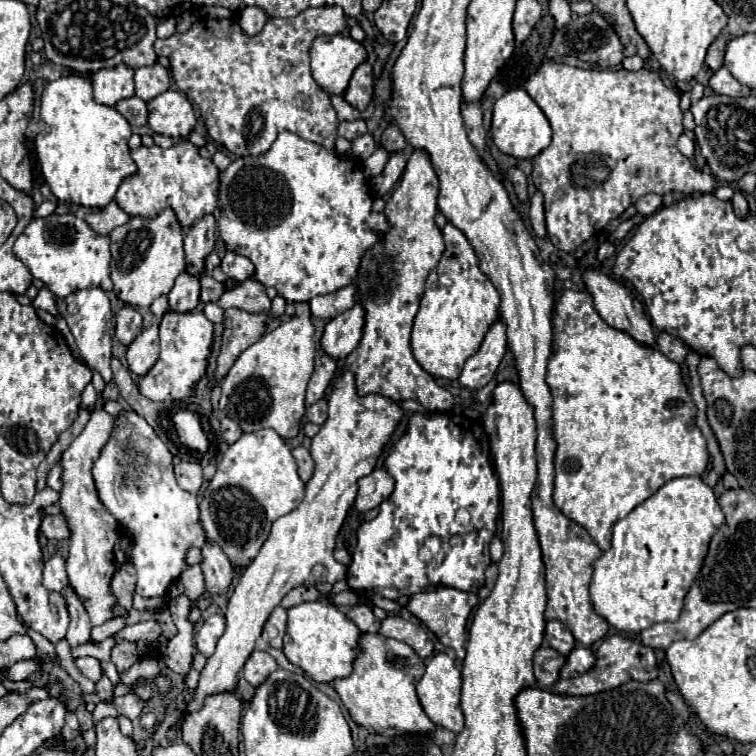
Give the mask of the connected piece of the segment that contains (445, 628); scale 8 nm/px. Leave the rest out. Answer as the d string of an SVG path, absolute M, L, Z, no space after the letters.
M431 586L431 588L425 588L423 592L411 594L407 602L407 610L413 616L417 616L431 632L435 632L435 636L443 646L453 648L457 654L457 660L461 662L465 658L465 624L475 604L477 604L477 594L463 592L457 588L447 588L447 586Z

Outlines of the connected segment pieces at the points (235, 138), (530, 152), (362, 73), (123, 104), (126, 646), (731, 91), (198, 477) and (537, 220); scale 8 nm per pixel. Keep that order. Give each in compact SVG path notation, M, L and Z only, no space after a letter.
M339 6L307 8L295 18L271 18L265 24L265 28L255 36L247 36L235 16L221 20L197 20L187 32L181 34L177 32L171 38L157 40L155 52L157 56L169 58L171 76L177 88L185 92L187 98L199 106L209 136L217 144L225 146L229 152L239 156L261 156L271 148L277 134L283 130L293 132L325 148L333 148L339 120L331 106L329 96L317 86L317 82L311 76L309 50L317 36L339 34L345 28L347 28L347 16Z
M515 88L503 94L493 108L493 124L491 124L493 144L509 156L515 158L535 158L541 150L545 150L551 142L551 126L545 118L543 110L533 102L533 98L523 90Z
M363 62L351 78L351 84L343 96L353 108L365 110L373 98L373 68L369 62Z
M133 96L129 100L121 100L115 104L115 110L133 126L145 126L147 124L147 116L149 116L149 110L147 110L147 104Z
M117 640L115 642L115 646L111 650L111 662L117 666L119 674L127 672L137 660L139 660L139 656L135 650L135 642L129 642L129 640Z
M719 68L711 80L709 86L717 92L717 94L727 94L727 96L751 96L753 90L747 88L745 84L739 84L739 80L735 80L731 76L731 72L727 72L727 68Z
M177 462L175 464L175 480L183 490L197 494L199 488L203 486L201 464L197 464L197 462Z
M535 192L535 196L531 198L531 210L529 210L529 220L533 226L533 232L543 238L547 234L545 230L545 216L543 216L543 196L541 192Z

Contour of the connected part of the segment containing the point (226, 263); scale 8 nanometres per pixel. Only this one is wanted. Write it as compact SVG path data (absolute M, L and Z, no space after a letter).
M227 252L225 258L221 260L221 270L225 272L227 278L235 280L235 282L245 282L247 278L253 276L253 264L249 258L245 256L237 256Z

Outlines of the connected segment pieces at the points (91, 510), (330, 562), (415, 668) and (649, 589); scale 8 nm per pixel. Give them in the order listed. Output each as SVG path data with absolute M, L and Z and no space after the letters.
M95 406L91 410L91 418L85 426L85 430L73 440L73 444L63 452L61 464L63 464L63 490L61 490L61 510L63 516L69 520L69 526L73 530L71 544L69 544L69 558L67 558L67 574L71 588L81 598L91 624L101 626L107 620L115 618L115 606L117 598L111 590L111 580L119 572L119 566L113 562L113 546L119 538L119 522L103 508L103 502L99 500L95 480L91 476L91 468L95 460L99 458L99 452L103 450L103 444L111 438L111 432L115 428L115 418L103 410L103 406Z
M345 372L337 380L327 404L329 416L321 430L313 436L309 448L315 462L315 472L307 482L305 498L295 510L273 522L267 542L241 574L227 604L225 634L219 638L215 654L201 670L201 680L195 690L193 702L187 706L187 712L199 710L205 696L229 692L237 686L237 674L253 652L263 624L289 590L301 584L333 584L337 580L343 580L347 574L347 568L333 558L335 538L339 534L339 528L343 526L347 510L355 502L359 478L369 476L375 470L383 448L389 444L403 418L403 408L399 406L399 402L381 394L369 394L361 398L355 390L355 378L351 372Z
M361 634L359 654L353 662L353 672L347 678L333 682L335 692L349 710L351 718L371 734L397 732L433 732L435 724L427 718L417 698L415 686L423 676L423 660L405 644L383 634Z
M699 476L669 480L651 498L613 524L611 548L593 564L591 602L595 612L605 618L609 626L627 634L637 634L655 622L675 622L683 608L685 596L703 566L711 536L723 520L725 518L713 490Z

